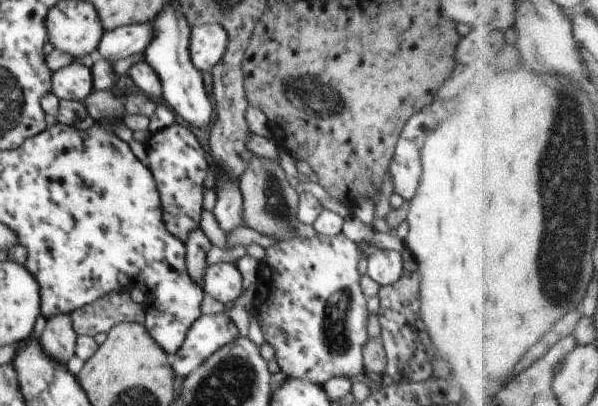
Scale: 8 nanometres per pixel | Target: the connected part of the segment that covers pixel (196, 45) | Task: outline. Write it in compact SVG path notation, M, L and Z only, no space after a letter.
M218 23L190 28L189 53L191 63L201 71L211 71L223 57L228 44L228 33Z

